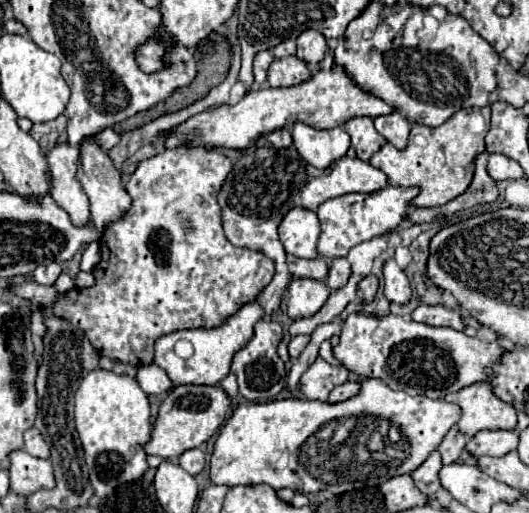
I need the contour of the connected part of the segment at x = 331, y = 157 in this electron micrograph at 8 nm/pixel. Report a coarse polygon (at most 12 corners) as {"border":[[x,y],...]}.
{"border":[[295,122],[291,136],[301,158],[327,168],[349,150],[339,126],[317,130]]}

